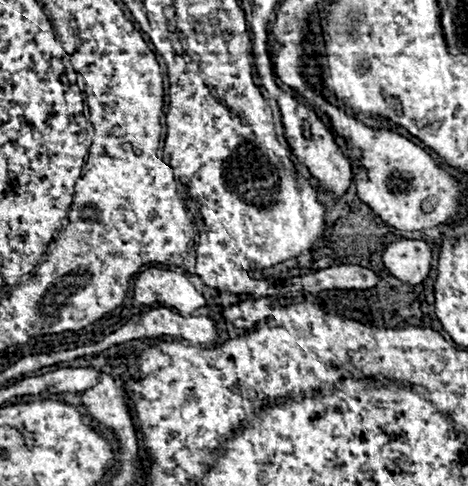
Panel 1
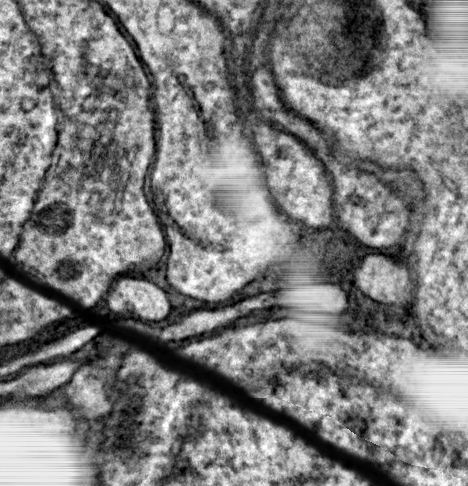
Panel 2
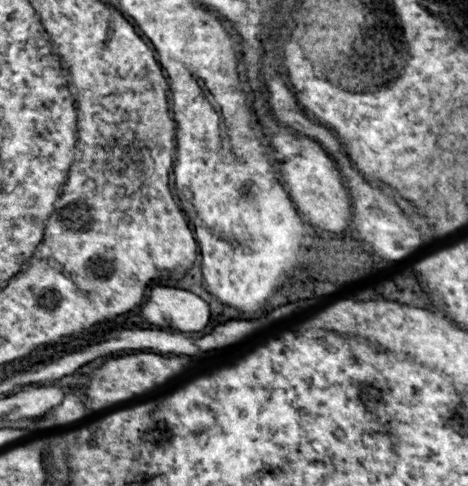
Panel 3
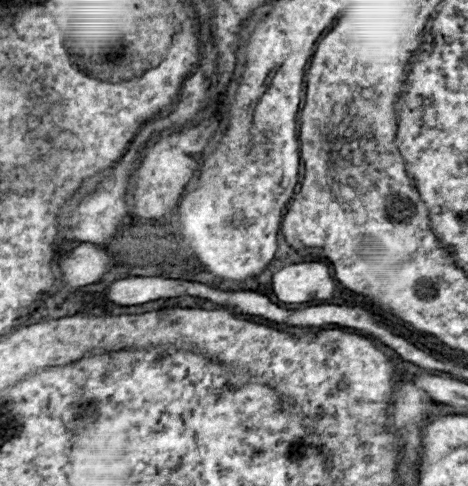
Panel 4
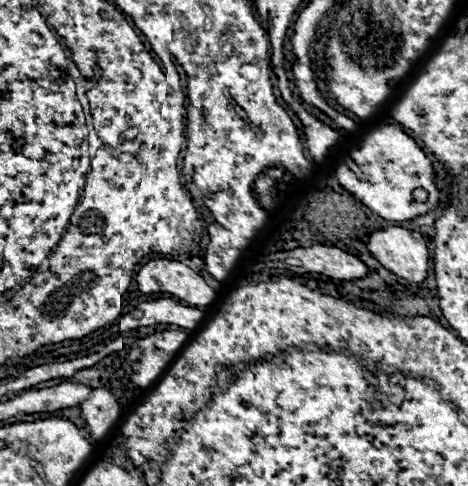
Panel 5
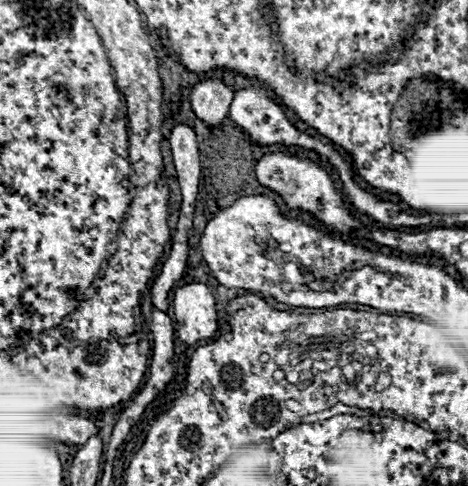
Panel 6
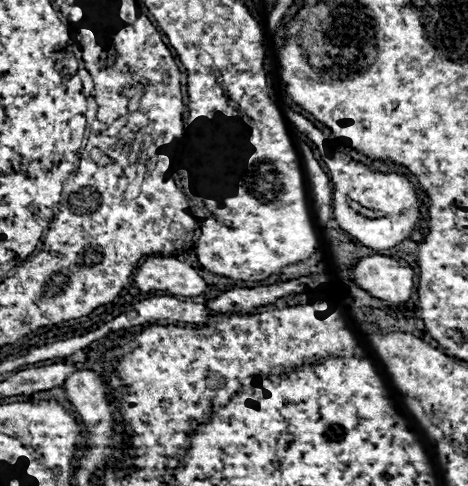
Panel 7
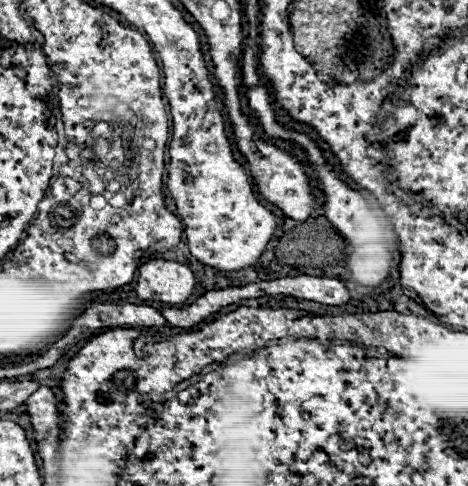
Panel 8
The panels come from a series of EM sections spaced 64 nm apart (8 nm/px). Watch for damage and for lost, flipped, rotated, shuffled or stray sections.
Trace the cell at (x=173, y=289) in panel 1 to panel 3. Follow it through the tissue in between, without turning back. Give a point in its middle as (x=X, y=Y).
(x=182, y=311)

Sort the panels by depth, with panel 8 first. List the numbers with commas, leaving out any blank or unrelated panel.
8, 6, 4, 3, 2, 7, 5, 1

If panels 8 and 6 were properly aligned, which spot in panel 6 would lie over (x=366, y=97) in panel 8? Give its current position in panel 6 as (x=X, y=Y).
(x=377, y=109)

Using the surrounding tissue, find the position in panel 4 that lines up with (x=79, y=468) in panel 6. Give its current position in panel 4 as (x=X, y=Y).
(x=456, y=400)

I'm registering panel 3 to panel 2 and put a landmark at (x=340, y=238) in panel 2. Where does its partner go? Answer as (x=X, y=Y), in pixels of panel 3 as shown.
(x=364, y=248)

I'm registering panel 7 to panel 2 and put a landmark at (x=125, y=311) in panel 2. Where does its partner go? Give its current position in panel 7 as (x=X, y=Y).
(x=156, y=290)

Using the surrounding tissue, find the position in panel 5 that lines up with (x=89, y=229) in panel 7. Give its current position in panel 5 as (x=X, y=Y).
(x=92, y=249)

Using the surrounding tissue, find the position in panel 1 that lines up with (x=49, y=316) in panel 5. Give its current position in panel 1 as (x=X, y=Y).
(x=50, y=309)

